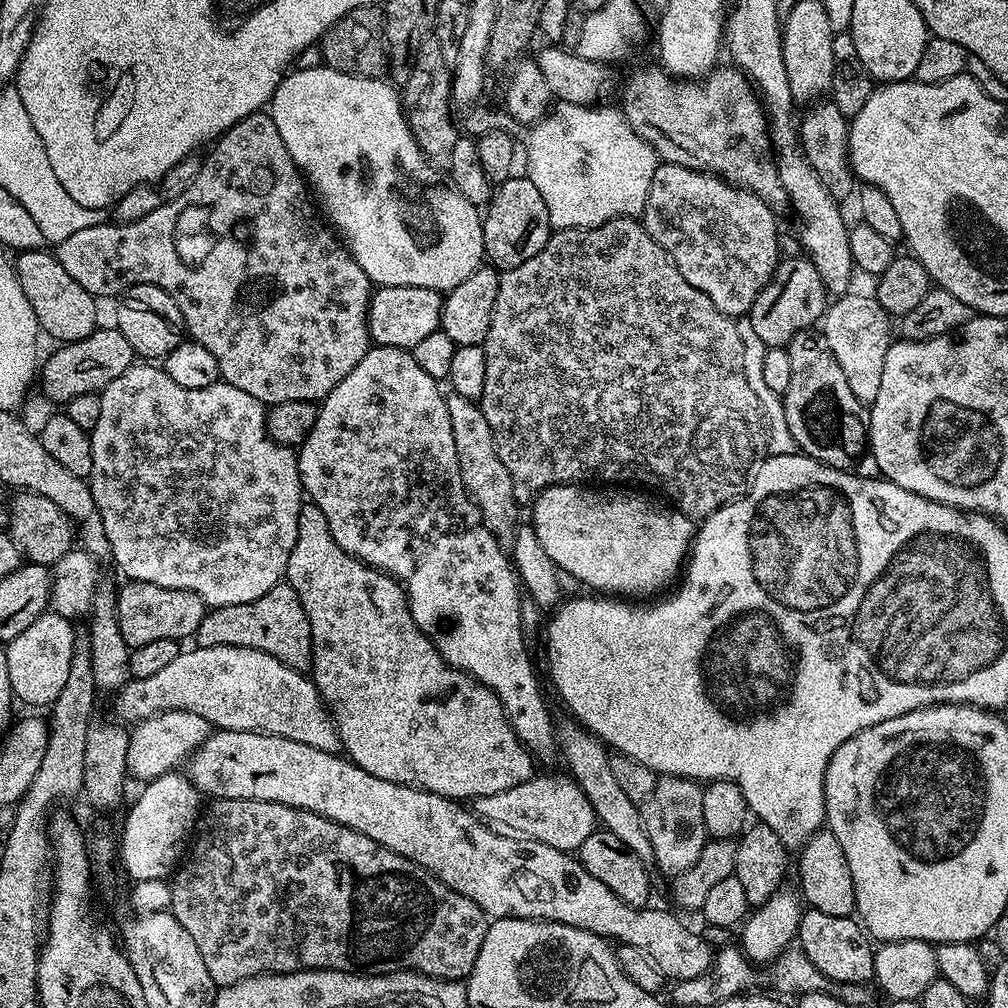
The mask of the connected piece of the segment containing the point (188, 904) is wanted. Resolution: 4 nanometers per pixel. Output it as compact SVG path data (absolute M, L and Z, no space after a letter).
M213 799L209 804L212 805L209 808L207 805L203 809L186 859L175 869L171 877L172 907L170 911L175 920L182 922L186 934L194 938L194 946L198 946L198 954L202 954L202 962L206 962L206 970L210 970L213 985L227 986L234 982L242 982L251 976L263 976L270 972L301 972L307 968L366 972L369 976L413 968L416 972L439 980L467 981L468 975L474 970L474 962L478 962L478 950L482 950L482 942L486 938L490 923L490 917L477 904L470 902L470 898L450 890L450 886L443 884L436 876L430 875L425 868L418 866L410 858L322 814L314 814L310 810L302 810L278 802L262 802L261 800Z

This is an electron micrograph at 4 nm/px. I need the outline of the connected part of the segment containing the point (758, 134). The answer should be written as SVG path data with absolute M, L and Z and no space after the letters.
M653 66L653 68L640 68L628 81L624 84L624 105L622 111L626 122L634 130L634 134L638 134L638 138L642 138L656 151L657 157L666 164L681 164L687 168L695 168L698 172L707 172L711 175L720 177L721 180L727 180L729 184L735 184L742 188L747 188L758 198L762 198L770 206L777 206L776 204L784 204L786 197L784 194L784 187L780 181L780 171L776 169L776 160L773 157L768 157L768 151L773 151L774 145L770 139L770 125L768 117L764 111L764 106L761 97L754 91L754 85L739 68L735 66L717 66L703 78L677 78L668 75L663 68Z

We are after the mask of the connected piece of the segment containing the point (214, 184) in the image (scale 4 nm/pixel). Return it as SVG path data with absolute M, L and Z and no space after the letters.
M261 110L242 118L242 122L230 126L230 130L226 130L208 150L208 157L205 155L200 161L200 169L194 182L190 182L190 186L186 186L186 190L182 190L178 198L167 200L165 204L158 206L158 210L146 214L146 218L138 222L105 222L98 226L86 226L86 230L78 230L75 234L70 234L70 238L55 245L54 254L58 262L62 262L66 274L70 274L70 278L74 278L74 282L78 282L82 290L97 298L119 297L133 284L149 284L166 290L166 294L170 294L170 298L178 302L178 310L182 310L187 335L206 346L210 354L214 354L220 380L230 386L238 386L238 390L246 394L254 394L258 402L271 406L299 400L325 400L330 390L334 390L334 386L338 386L338 382L342 382L342 378L346 378L346 374L350 374L350 370L354 370L354 366L362 362L369 350L368 304L372 300L374 285L362 266L354 262L347 247L334 235L333 229L319 215L316 217L312 213L312 208L304 197L306 181L296 167L294 158L290 158L290 150L286 150L286 142L282 142L282 134L278 134L278 126L274 126L274 118L267 111Z

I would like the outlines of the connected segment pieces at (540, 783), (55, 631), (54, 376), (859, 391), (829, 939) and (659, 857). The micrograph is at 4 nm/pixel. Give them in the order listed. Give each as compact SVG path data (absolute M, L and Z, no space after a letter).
M533 775L531 780L522 782L518 786L510 786L510 790L502 790L498 794L477 796L471 801L471 811L475 812L485 824L499 826L512 834L519 834L530 840L537 840L546 846L554 846L554 850L562 850L569 854L575 853L590 838L590 834L597 831L598 821L596 811L590 806L584 791L579 788L571 775L540 776Z
M46 610L18 638L7 641L6 666L10 674L12 695L24 704L50 706L58 698L62 686L66 686L66 670L70 670L73 621Z
M114 326L97 327L86 338L76 340L72 344L61 343L57 352L52 352L48 356L48 361L41 363L38 368L38 386L44 391L44 396L48 400L60 406L67 406L70 398L78 394L90 394L103 392L118 374L126 374L126 370L134 362L134 353L130 342L122 338L122 334Z
M849 290L829 303L822 317L822 331L826 342L830 342L830 350L834 358L838 358L838 366L842 366L854 394L865 406L871 406L874 398L878 398L878 390L882 383L882 362L886 362L886 350L890 350L890 346L894 343L894 324L888 312L882 310L875 295L868 293L867 296L864 292L856 291Z
M808 908L800 918L798 947L806 954L806 958L810 958L810 962L814 962L814 966L818 966L818 970L822 970L822 974L826 974L832 984L867 985L876 975L873 941L852 916L822 914L822 910Z
M660 776L654 786L654 794L642 805L644 829L654 846L655 867L668 872L669 877L677 876L682 870L698 862L702 846L706 842L702 822L703 787L686 776Z

